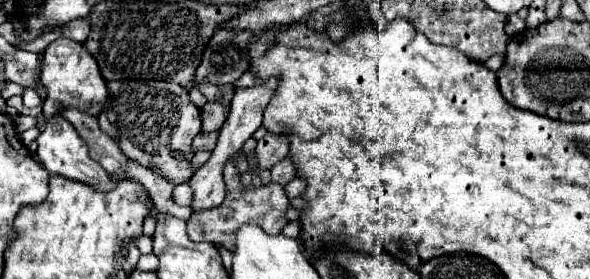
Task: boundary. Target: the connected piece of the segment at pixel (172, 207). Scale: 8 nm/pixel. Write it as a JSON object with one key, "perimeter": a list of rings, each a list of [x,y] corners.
{"perimeter":[[[126,160],[126,164],[124,164],[124,176],[130,176],[132,180],[138,180],[148,190],[148,194],[152,196],[152,200],[154,200],[154,204],[156,204],[156,208],[160,212],[172,214],[172,216],[185,221],[192,215],[190,206],[182,207],[172,202],[172,190],[174,190],[176,184],[170,182],[168,178],[164,178],[162,174],[156,174],[154,170],[146,170],[138,162]]]}

